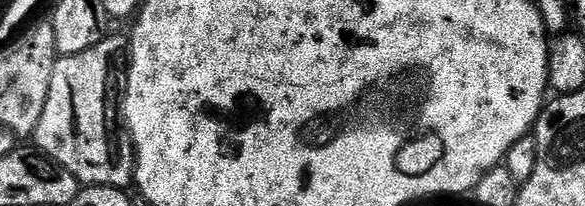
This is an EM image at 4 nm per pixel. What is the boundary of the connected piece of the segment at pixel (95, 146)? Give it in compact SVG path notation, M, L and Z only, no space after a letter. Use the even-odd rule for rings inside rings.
M108 35L89 51L60 56L53 67L49 99L45 99L45 111L41 111L33 141L39 144L38 152L72 173L80 186L104 185L126 190L135 176L131 139L121 128L121 73L115 70L122 70L124 65L124 38L122 41Z

